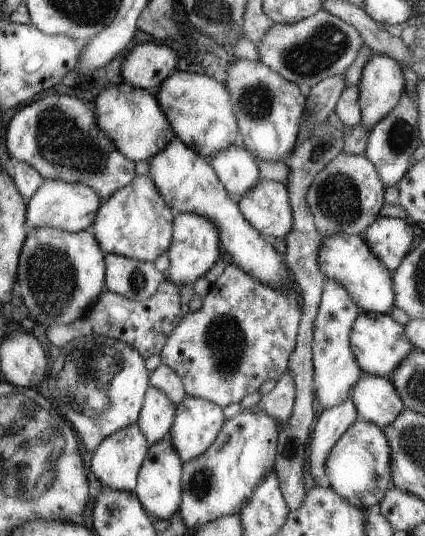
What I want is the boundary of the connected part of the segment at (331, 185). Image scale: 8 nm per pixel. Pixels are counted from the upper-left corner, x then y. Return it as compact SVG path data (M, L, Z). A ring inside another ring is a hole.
M339 153L315 175L306 200L316 228L324 238L333 234L363 235L385 204L385 187L375 165L365 156Z

